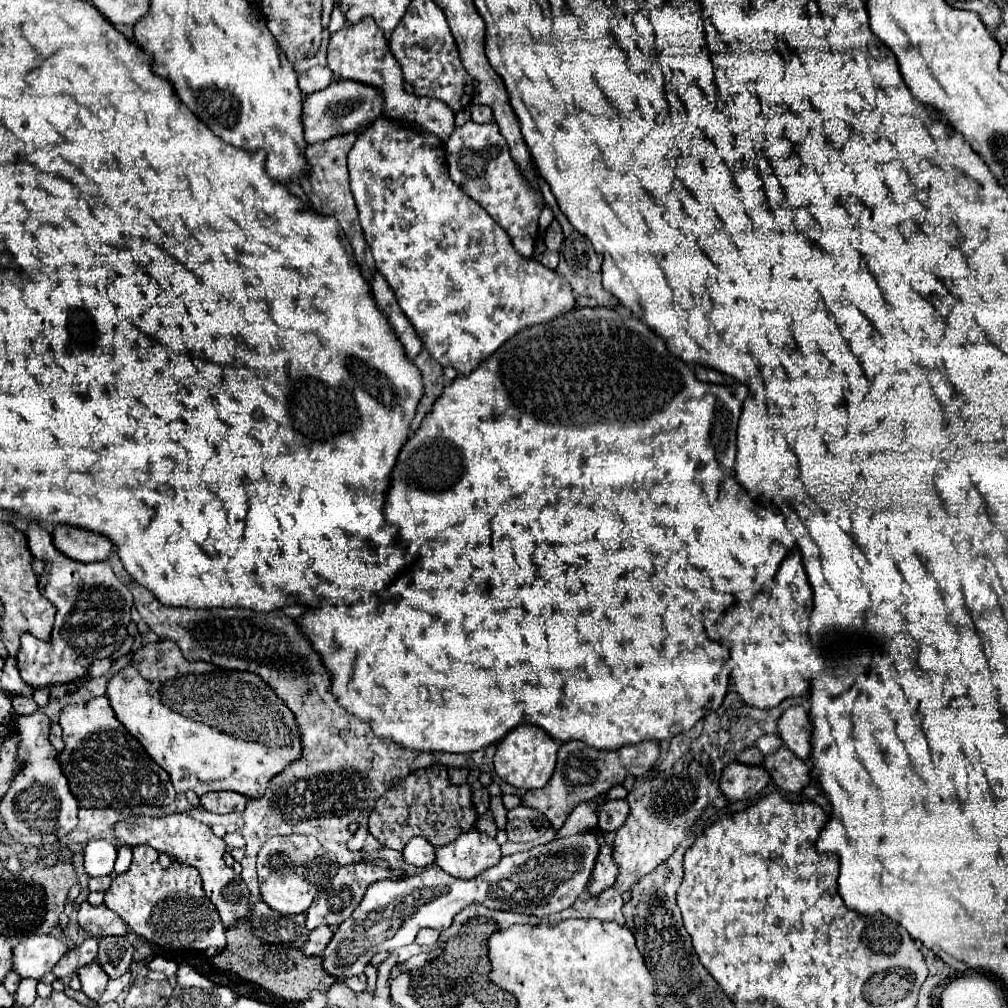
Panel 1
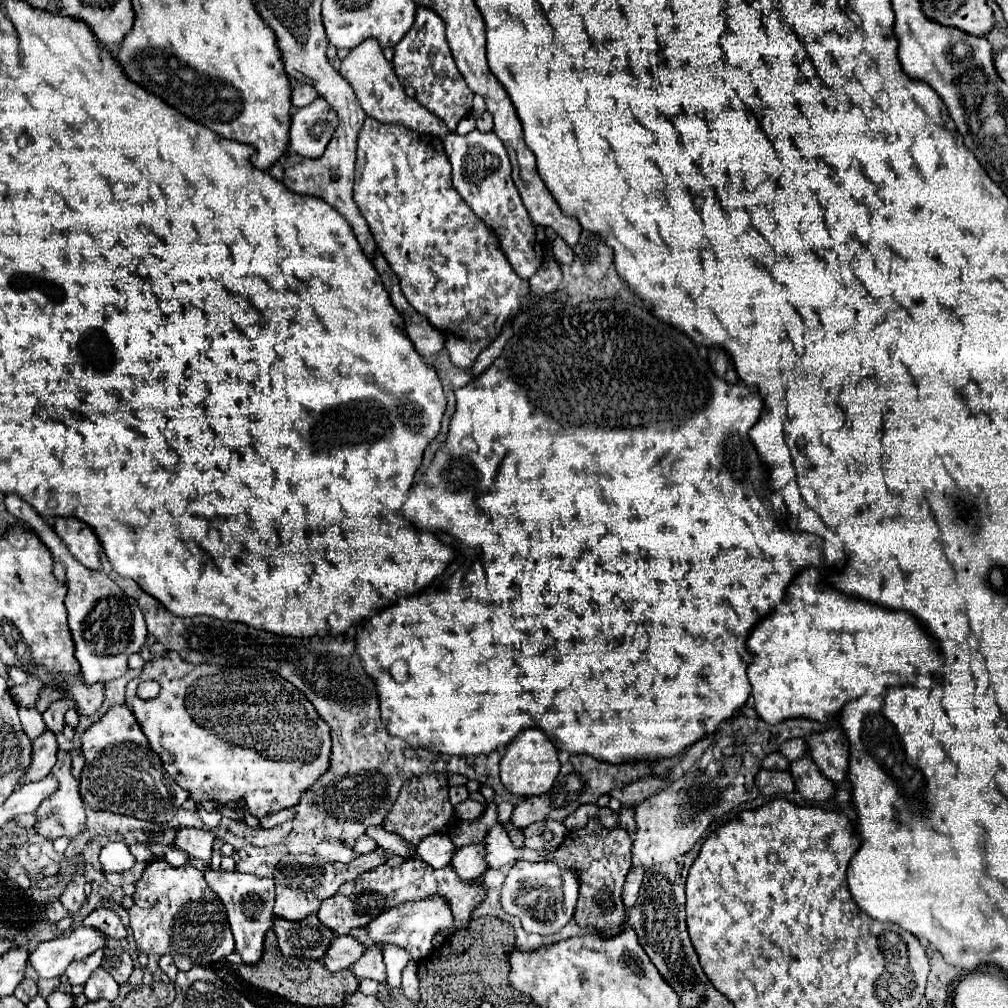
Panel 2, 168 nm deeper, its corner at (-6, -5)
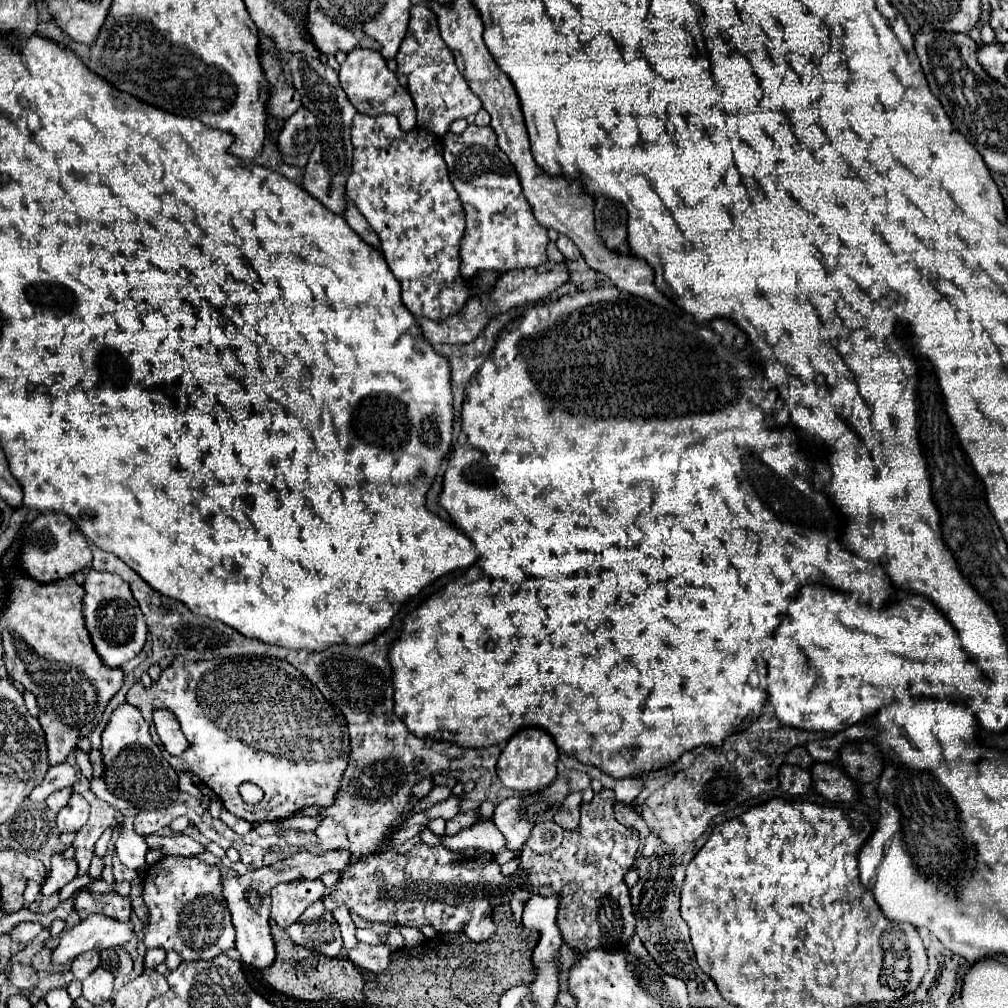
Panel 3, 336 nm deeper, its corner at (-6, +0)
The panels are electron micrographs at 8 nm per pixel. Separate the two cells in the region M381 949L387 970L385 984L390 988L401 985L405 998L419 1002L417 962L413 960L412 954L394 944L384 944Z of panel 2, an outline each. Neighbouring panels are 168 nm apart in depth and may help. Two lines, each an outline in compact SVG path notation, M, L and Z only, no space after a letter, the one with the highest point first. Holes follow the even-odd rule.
M384 944L381 946L383 960L386 965L387 978L385 984L391 987L401 985L401 975L409 961L413 960L412 954L399 945Z
M414 960L409 961L407 967L403 969L401 975L401 986L405 998L419 1002L419 981L417 977L417 962Z

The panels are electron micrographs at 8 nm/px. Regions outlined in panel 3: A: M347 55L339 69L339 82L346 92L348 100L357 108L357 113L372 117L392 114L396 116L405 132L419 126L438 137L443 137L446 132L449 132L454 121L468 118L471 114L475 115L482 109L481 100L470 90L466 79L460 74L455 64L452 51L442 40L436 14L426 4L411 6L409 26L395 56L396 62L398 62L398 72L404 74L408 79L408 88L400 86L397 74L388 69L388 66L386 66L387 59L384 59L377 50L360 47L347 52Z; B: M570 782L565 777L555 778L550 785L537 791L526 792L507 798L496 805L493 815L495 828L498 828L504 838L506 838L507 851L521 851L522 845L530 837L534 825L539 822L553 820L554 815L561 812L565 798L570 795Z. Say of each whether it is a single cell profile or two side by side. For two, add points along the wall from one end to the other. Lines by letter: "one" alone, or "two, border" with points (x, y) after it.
A: two, border (407, 88), (416, 110), (416, 123), (418, 125)
B: one

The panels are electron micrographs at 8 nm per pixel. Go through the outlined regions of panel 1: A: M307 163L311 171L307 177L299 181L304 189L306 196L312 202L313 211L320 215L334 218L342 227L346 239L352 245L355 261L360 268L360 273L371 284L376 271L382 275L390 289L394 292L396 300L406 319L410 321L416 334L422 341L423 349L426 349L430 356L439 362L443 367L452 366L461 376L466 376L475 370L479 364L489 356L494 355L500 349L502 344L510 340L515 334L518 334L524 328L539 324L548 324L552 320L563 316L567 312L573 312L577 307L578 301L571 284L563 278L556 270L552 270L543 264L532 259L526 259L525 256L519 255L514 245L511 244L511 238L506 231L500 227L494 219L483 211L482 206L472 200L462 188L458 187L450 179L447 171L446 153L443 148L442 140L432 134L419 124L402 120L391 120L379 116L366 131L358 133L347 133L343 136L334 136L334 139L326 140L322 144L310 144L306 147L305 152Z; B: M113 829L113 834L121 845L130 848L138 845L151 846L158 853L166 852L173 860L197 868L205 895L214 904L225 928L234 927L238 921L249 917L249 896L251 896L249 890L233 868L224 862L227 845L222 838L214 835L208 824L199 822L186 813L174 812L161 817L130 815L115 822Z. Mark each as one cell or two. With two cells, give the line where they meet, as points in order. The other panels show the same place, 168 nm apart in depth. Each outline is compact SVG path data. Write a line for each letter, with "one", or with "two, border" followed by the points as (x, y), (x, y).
A: two, border (357, 135), (346, 156), (348, 183), (359, 226), (377, 270)
B: one

